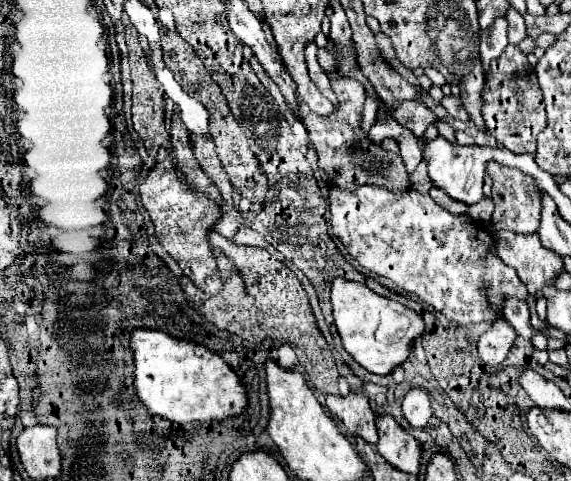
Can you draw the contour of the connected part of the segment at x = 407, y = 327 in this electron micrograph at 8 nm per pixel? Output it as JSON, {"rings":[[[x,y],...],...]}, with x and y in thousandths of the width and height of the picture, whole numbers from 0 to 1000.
{"rings":[[[585,580],[581,638],[602,726],[637,767],[658,780],[683,780],[694,763],[701,763],[722,734],[725,709],[743,692],[743,663],[729,647],[655,609],[637,588]]]}

